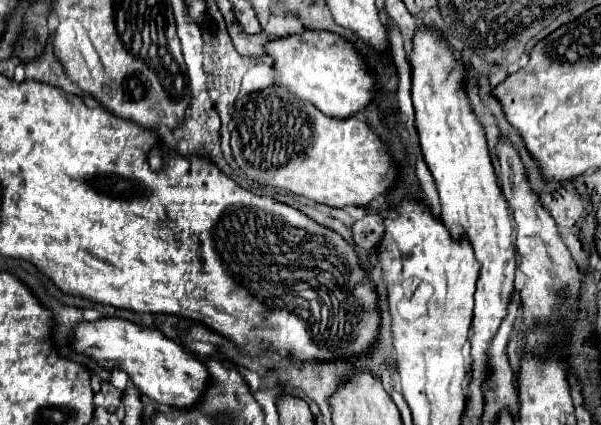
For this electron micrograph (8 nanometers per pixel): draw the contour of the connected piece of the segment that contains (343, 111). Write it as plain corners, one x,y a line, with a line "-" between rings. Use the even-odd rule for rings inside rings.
303,30
301,34
291,34
291,36
269,40
265,44
265,54
273,60
275,84
281,84
283,88
287,88
299,100
311,102
315,108
319,108
327,116
349,118
361,112
373,100
373,78
365,72
363,60
355,52
353,44
341,38
339,34
325,32
325,30

